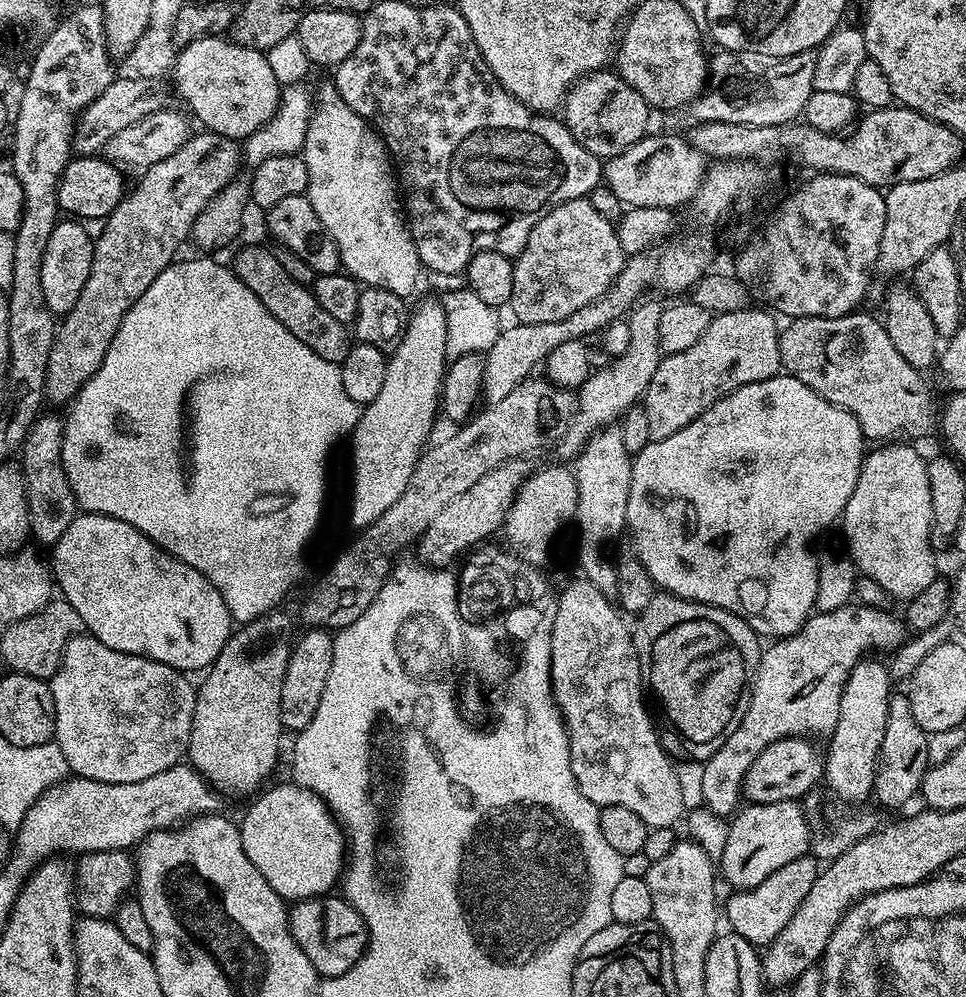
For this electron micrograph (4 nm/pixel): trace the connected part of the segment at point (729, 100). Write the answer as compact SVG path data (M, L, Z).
M720 50L717 51L717 56L714 55L709 59L708 62L708 83L704 85L703 92L700 93L700 96L698 98L694 98L691 102L689 102L686 106L686 113L688 112L688 121L687 123L689 125L694 124L705 124L706 122L734 122L738 126L754 126L757 128L758 126L778 126L779 124L791 124L793 121L797 119L803 113L804 107L806 106L806 102L810 97L812 97L812 87L814 86L814 64L816 62L816 52L810 51L810 52L799 52L798 54L790 54L789 56L778 56L778 57L770 57L766 54L758 54L757 52L729 52L727 50Z

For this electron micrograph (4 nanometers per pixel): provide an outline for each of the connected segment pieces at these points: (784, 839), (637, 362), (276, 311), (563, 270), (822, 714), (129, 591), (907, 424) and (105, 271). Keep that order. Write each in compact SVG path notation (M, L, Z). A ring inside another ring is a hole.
M795 800L749 803L731 817L727 829L725 849L719 858L718 868L721 873L724 871L725 878L736 890L758 886L758 882L770 878L774 870L782 870L786 862L809 855L804 810Z
M652 298L637 300L632 309L626 313L630 326L630 346L626 346L626 352L609 359L607 361L609 364L605 368L597 367L580 385L574 415L558 444L562 455L575 457L595 432L599 432L601 427L609 422L615 421L612 420L615 416L616 419L623 417L648 389L650 378L654 378L654 370L658 370L662 359L658 322L665 309L663 303L659 304L656 300L648 299Z
M248 244L237 254L234 271L243 284L258 294L262 306L266 306L266 310L270 310L270 314L274 314L274 318L278 318L278 322L282 322L282 326L298 338L298 342L306 342L321 362L339 366L344 361L350 347L349 325L338 322L329 311L324 310L309 285L294 282L294 278L286 274L286 266L282 266L275 251L272 253L268 248Z
M591 199L567 200L554 210L550 210L530 230L530 238L526 238L526 246L515 257L513 266L513 292L510 309L517 321L522 324L538 322L562 322L574 314L574 310L582 310L582 306L590 306L599 296L608 293L608 287L618 278L624 268L625 254L618 242L616 224L608 221L598 209L592 205Z
M855 602L838 610L816 612L793 636L777 639L761 651L740 719L724 737L719 750L703 761L705 809L709 808L716 816L731 817L742 800L743 776L771 743L788 737L817 738L823 732L832 733L838 722L842 690L857 662L875 653L872 652L875 648L895 650L905 643L905 621L890 613Z
M81 511L66 526L62 538L51 545L50 552L55 587L59 591L61 588L63 599L78 610L85 629L114 650L149 656L185 674L193 674L212 667L234 631L230 610L226 610L226 602L222 602L222 594L218 594L216 587L198 570L171 556L165 548L159 548L150 537L130 526L130 522Z
M865 310L838 318L801 316L780 334L780 367L787 375L798 378L826 402L854 414L865 441L888 442L899 432L924 436L933 431L938 416L932 412L925 373L910 366L898 354L883 323Z
M207 130L197 131L190 136L185 144L170 158L162 158L154 166L143 169L140 181L136 189L129 191L114 206L114 210L103 221L100 236L95 237L92 249L94 258L90 262L90 278L86 278L86 286L82 286L82 294L78 294L78 302L69 312L63 313L58 324L56 341L50 350L50 362L46 366L46 386L44 394L49 405L71 405L72 400L82 390L82 386L102 366L106 358L106 350L110 342L114 342L114 334L118 334L118 326L122 326L122 318L150 290L150 282L162 274L177 259L176 251L183 240L187 241L192 234L192 227L202 212L217 194L227 184L237 179L236 172L242 165L242 148L237 141L220 136L216 132Z

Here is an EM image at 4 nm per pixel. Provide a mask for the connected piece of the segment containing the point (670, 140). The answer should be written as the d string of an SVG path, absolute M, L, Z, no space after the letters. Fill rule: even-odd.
M649 134L634 142L622 154L613 156L602 168L602 180L628 208L671 208L687 205L704 180L706 157L694 150L683 135Z

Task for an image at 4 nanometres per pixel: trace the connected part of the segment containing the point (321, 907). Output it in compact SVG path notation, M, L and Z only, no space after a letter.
M340 894L311 896L295 901L288 914L288 925L302 954L310 958L314 970L324 978L350 970L350 966L358 962L358 958L368 946L368 928L364 925L364 919Z

